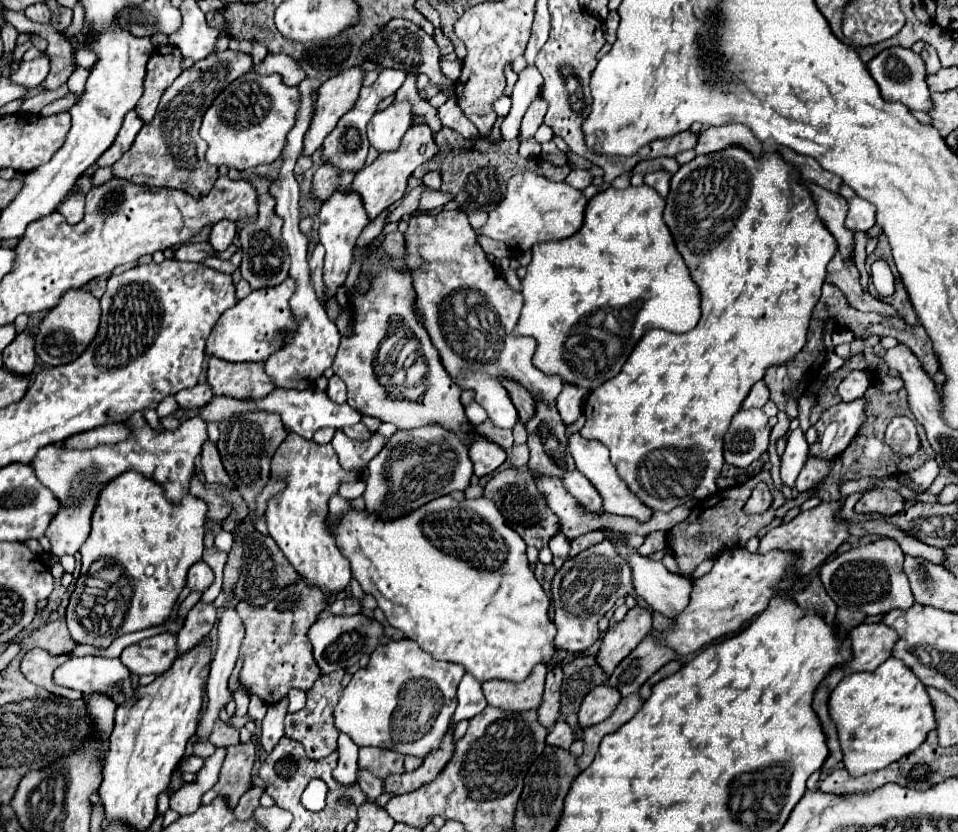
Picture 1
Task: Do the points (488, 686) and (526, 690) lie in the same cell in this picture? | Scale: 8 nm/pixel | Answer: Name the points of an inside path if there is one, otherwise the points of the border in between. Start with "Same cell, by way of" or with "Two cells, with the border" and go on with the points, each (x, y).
Same cell, by way of (506, 695)

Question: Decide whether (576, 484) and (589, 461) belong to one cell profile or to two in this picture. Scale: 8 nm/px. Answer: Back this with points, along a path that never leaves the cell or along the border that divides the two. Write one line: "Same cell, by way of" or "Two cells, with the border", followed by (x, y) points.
Two cells, with the border (576, 468), (591, 482), (591, 485), (593, 485), (593, 487), (595, 487), (595, 489), (599, 492), (599, 495), (603, 500), (603, 510)

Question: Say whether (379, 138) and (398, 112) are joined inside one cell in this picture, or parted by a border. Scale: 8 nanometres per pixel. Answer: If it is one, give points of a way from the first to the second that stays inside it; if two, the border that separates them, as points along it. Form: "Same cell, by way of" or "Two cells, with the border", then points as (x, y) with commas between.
Same cell, by way of (392, 121)

